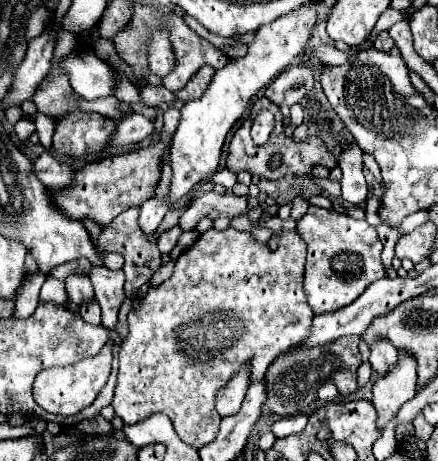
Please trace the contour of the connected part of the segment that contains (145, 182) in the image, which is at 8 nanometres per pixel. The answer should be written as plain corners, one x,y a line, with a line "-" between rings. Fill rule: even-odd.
166,108
162,118
164,118
164,132
162,132
160,142
156,142
154,146
140,148
140,150
130,152
130,154
108,156
102,162
94,162
94,164
88,164
86,168
78,170
70,188
66,188
64,192
52,192
56,206
66,216
70,216
74,220
90,218
90,220
98,222
100,226
108,226
120,212
134,208
134,206
140,206
142,202
150,200
154,196
158,182
160,182
162,162
166,160
172,134
178,128
180,110
178,108

